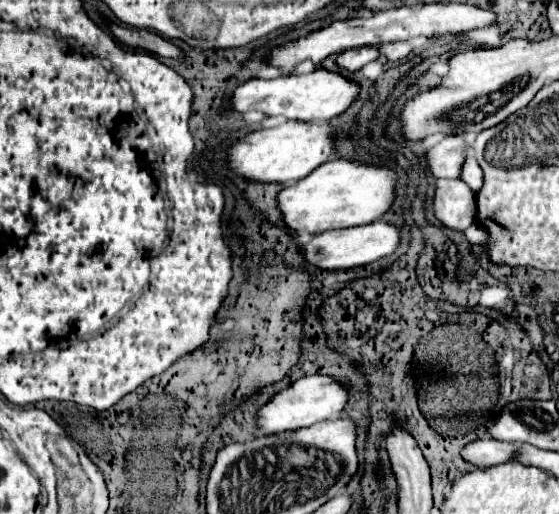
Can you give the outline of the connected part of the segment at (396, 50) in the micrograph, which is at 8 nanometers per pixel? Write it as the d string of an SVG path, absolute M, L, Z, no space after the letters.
M398 41L388 43L388 45L382 45L380 51L382 51L390 61L402 61L414 51L414 47L410 42Z

